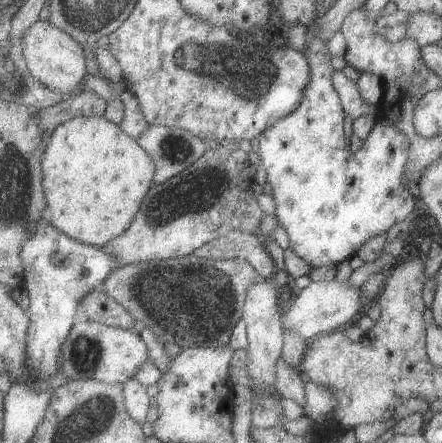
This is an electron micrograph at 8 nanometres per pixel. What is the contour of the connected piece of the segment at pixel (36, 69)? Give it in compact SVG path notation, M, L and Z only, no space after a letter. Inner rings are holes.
M50 18L42 21L38 20L26 34L24 38L24 56L28 58L33 75L40 79L52 90L60 90L67 98L84 86L86 78L90 76L90 66L88 66L88 54L86 48L73 34L58 28Z

